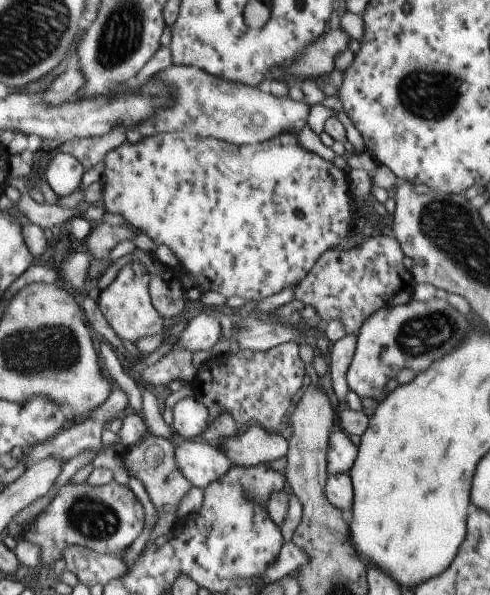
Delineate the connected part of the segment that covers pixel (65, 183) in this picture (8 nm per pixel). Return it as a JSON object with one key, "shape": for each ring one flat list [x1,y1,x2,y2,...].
{"shape":[[56,152,45,169,45,181,56,195,62,198,78,190,83,173,83,165,73,155]]}

